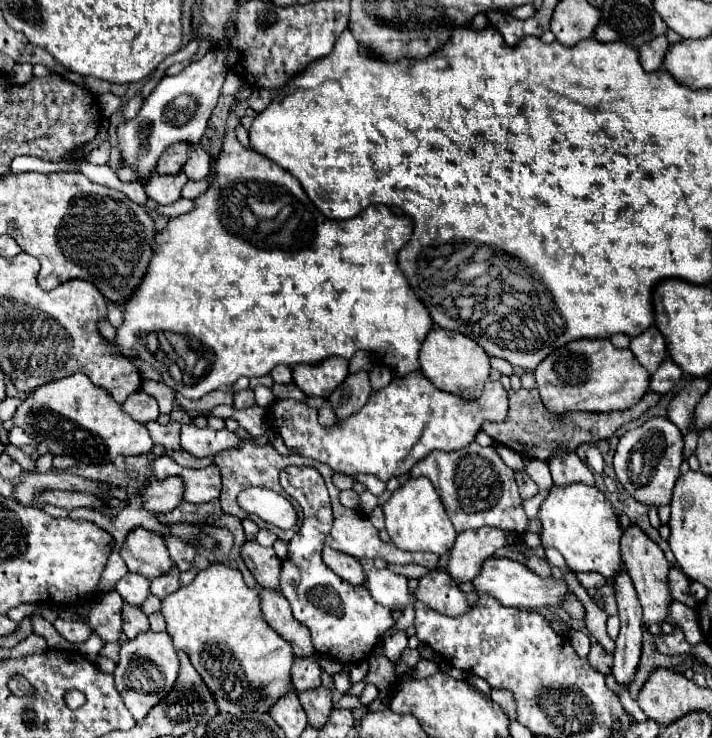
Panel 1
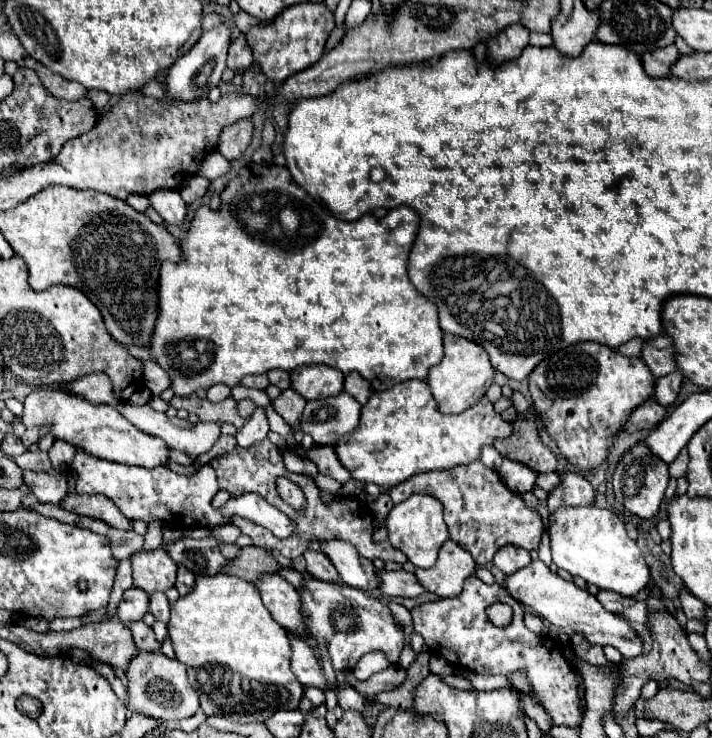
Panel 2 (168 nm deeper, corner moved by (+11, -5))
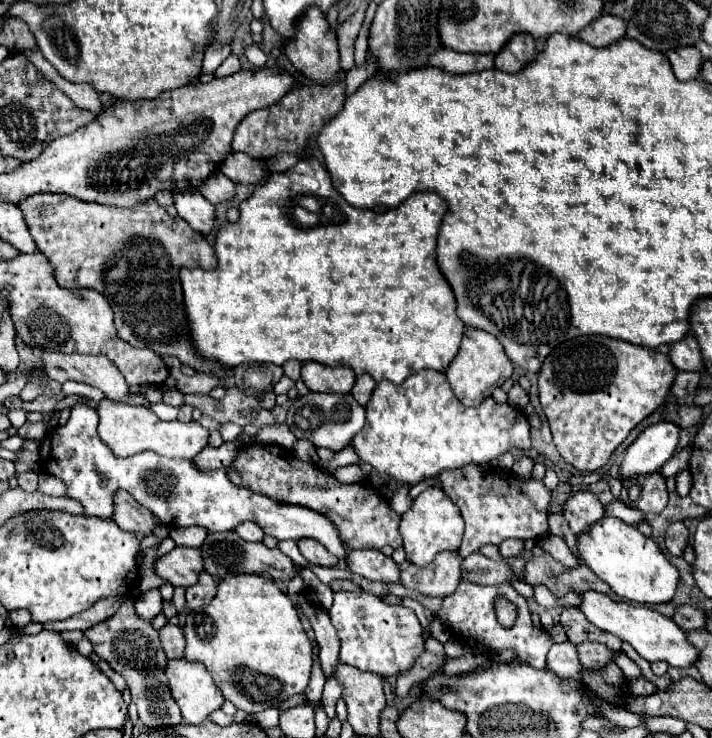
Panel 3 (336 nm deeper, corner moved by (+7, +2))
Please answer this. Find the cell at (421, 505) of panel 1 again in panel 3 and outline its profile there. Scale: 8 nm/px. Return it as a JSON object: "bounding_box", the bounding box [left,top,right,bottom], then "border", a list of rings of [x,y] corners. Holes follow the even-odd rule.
{"bounding_box":[399,486,463,566],"border":[[[431,486],[423,490],[411,504],[411,508],[401,516],[399,532],[403,538],[403,548],[407,552],[407,560],[411,560],[417,566],[431,564],[433,558],[443,550],[457,550],[463,536],[463,520],[459,514],[459,508],[443,496],[443,490],[437,486]]]}

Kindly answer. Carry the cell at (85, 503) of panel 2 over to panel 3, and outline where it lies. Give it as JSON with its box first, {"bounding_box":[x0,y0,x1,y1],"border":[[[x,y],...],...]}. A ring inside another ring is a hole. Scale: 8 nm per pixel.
{"bounding_box":[113,490,159,536],"border":[[[119,490],[115,492],[115,498],[113,498],[113,506],[115,506],[115,512],[113,512],[113,522],[127,530],[127,532],[133,532],[137,536],[149,536],[153,532],[153,526],[159,522],[155,520],[155,516],[141,508],[127,492]]]}

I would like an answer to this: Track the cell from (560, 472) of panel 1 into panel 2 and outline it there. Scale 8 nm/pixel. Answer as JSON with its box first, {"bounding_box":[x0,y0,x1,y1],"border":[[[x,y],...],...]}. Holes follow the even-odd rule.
{"bounding_box":[547,473,595,511],"border":[[[561,473],[563,483],[549,493],[547,505],[549,511],[557,511],[559,507],[587,507],[595,503],[593,487],[579,473]]]}

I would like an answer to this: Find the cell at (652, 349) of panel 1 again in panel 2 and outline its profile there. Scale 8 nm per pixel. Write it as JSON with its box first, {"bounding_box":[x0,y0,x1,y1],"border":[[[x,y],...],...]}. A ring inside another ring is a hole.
{"bounding_box":[643,335,677,377],"border":[[[659,335],[643,345],[643,361],[649,365],[655,377],[665,377],[677,369],[675,347],[667,335]]]}

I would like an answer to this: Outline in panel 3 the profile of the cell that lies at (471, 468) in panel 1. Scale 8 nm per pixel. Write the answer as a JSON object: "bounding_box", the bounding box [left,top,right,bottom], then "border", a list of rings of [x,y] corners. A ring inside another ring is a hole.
{"bounding_box":[433,464,551,558],"border":[[[469,464],[465,468],[457,468],[457,472],[441,472],[441,476],[433,476],[441,490],[453,504],[461,510],[465,520],[465,534],[459,546],[459,554],[465,558],[473,552],[479,552],[485,544],[501,544],[507,538],[519,540],[537,540],[547,534],[547,506],[551,500],[551,492],[537,480],[519,480],[513,474],[497,474],[489,468],[481,468],[479,464]]]}

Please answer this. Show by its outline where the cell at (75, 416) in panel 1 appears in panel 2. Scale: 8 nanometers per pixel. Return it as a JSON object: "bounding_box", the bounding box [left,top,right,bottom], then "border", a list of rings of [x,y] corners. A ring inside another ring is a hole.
{"bounding_box":[21,387,171,469],"border":[[[55,387],[33,389],[25,397],[25,411],[21,415],[21,421],[27,429],[31,429],[31,427],[45,429],[45,425],[51,425],[49,433],[55,439],[63,439],[77,449],[85,449],[91,455],[111,459],[117,463],[153,469],[157,465],[167,465],[171,461],[169,459],[171,447],[167,447],[167,443],[163,439],[157,439],[149,433],[139,431],[115,407],[91,405],[83,397],[69,395]]]}

